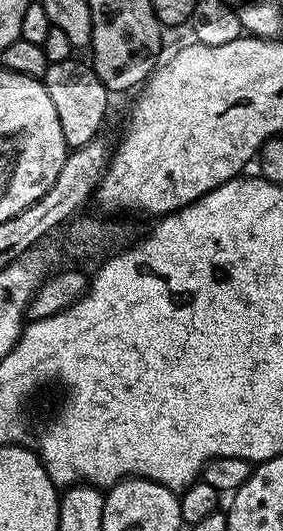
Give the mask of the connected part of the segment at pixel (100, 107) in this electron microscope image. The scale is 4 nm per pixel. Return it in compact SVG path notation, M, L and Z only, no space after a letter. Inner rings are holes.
M70 59L48 64L41 79L41 89L51 102L49 108L61 123L61 135L65 135L68 150L85 147L85 143L96 140L103 129L103 120L107 117L107 97L109 91L105 83L95 74L94 68L86 60Z

